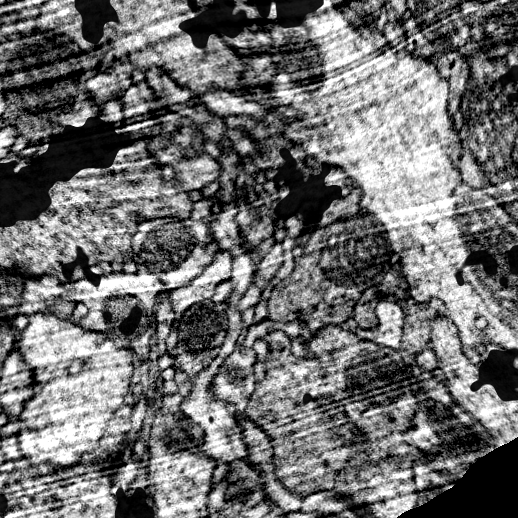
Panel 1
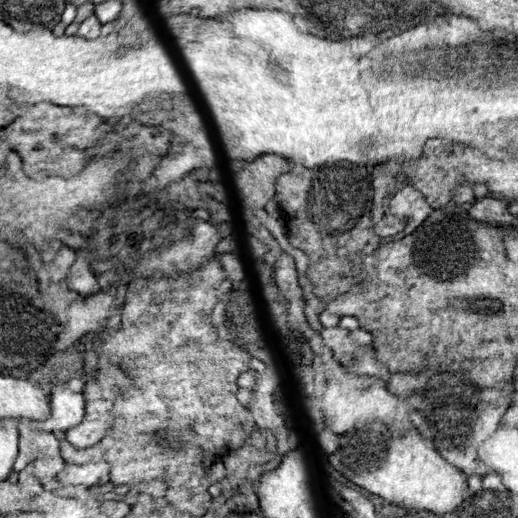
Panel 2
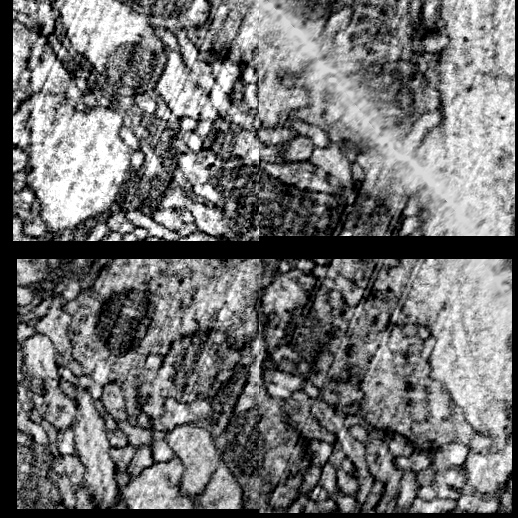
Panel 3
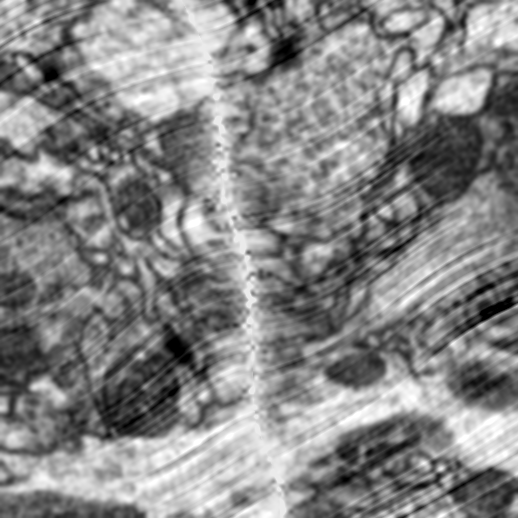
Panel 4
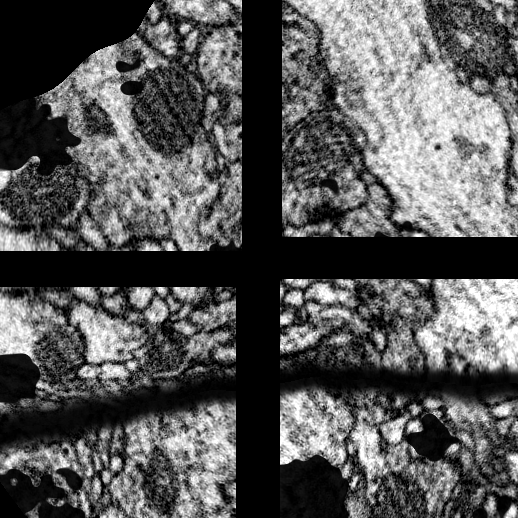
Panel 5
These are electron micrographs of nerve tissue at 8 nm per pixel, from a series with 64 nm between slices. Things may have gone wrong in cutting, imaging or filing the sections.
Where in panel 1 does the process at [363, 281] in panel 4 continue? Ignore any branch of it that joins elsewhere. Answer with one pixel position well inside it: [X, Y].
[224, 104]

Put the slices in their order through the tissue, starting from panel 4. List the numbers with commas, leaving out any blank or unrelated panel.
4, 1, 2, 5, 3

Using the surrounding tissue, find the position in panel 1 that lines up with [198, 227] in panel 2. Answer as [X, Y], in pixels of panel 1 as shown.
[203, 158]

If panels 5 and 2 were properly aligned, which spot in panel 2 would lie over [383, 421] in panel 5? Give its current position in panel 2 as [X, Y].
[98, 280]

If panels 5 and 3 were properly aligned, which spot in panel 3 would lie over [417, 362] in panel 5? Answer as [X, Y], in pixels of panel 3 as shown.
[358, 277]

